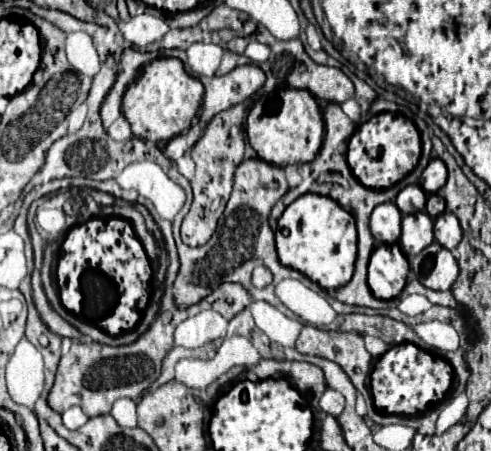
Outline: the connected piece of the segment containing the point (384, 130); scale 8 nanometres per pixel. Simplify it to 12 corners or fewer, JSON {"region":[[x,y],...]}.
{"region":[[400,112],[362,122],[348,164],[368,188],[414,170],[420,132]]}

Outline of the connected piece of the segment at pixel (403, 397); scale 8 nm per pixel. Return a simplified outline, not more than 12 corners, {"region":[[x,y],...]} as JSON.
{"region":[[410,342],[374,364],[374,404],[420,416],[448,394],[452,366]]}

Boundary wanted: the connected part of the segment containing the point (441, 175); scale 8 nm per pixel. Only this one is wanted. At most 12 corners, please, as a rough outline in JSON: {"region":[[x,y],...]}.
{"region":[[440,158],[430,160],[420,186],[428,194],[446,184],[446,164]]}

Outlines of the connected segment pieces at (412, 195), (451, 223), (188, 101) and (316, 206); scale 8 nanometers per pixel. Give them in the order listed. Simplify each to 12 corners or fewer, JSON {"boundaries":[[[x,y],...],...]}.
{"boundaries":[[[412,184],[398,194],[402,214],[424,210],[426,194]],[[452,212],[434,222],[436,242],[454,250],[462,240],[462,228]],[[156,58],[128,86],[134,136],[168,142],[190,128],[202,82]],[[302,194],[278,220],[280,262],[324,290],[350,282],[354,216]]]}

